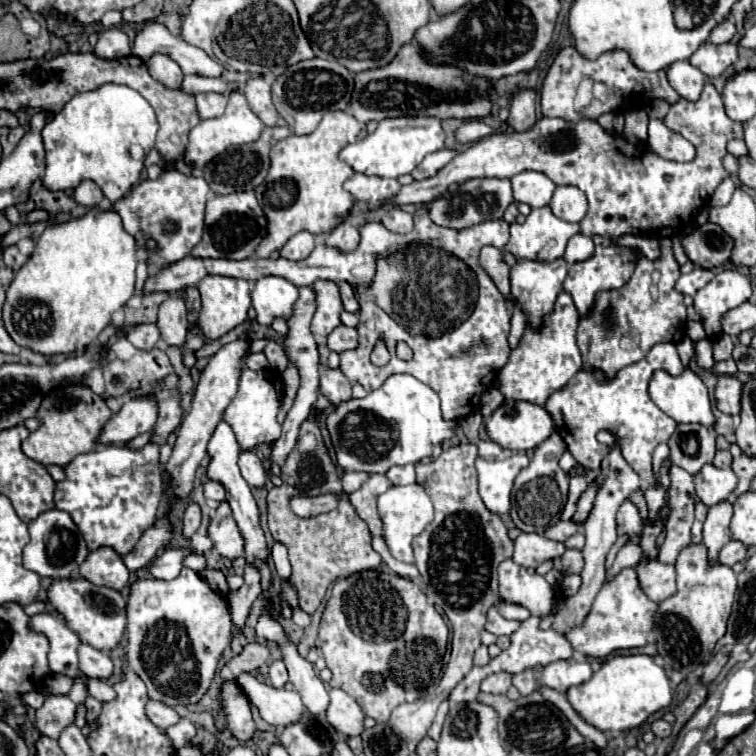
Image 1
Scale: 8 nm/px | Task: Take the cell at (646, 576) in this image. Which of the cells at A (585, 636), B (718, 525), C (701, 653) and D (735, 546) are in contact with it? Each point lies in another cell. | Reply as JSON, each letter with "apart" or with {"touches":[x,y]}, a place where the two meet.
{"A":{"touches":[642,590]},"B":"apart","C":{"touches":[675,586]},"D":"apart"}

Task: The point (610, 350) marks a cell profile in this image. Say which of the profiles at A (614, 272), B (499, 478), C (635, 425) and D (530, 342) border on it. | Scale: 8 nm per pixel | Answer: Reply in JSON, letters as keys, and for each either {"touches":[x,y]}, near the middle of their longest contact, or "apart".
{"A":{"touches":[612,289]},"B":"apart","C":{"touches":[630,364]},"D":{"touches":[577,343]}}

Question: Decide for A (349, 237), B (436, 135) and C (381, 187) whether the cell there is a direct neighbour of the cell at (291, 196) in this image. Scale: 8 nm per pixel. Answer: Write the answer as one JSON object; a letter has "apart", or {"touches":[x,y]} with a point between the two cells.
{"A":{"touches":[333,229]},"B":{"touches":[342,148]},"C":{"touches":[346,190]}}

